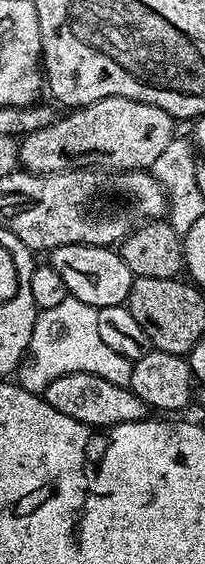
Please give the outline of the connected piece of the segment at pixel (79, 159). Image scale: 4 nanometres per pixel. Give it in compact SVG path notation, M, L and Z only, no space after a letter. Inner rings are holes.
M107 97L94 103L71 110L69 117L57 116L50 127L42 127L33 133L27 133L18 141L18 161L29 173L65 173L67 169L91 169L93 167L105 171L122 169L151 170L158 155L174 138L172 125L174 119L162 107L154 107L150 103L142 103L134 99Z

